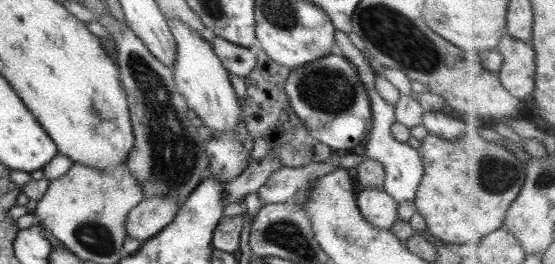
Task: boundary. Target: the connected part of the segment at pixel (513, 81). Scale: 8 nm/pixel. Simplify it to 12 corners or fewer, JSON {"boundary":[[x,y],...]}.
{"boundary":[[511,34],[499,51],[503,84],[521,100],[537,90],[537,52]]}

